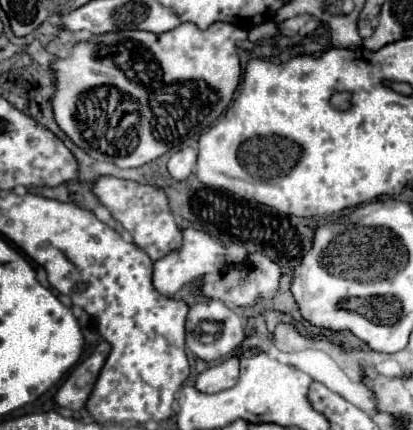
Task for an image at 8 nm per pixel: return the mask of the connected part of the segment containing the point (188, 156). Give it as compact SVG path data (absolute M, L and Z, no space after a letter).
M191 146L187 148L181 148L177 150L171 158L169 158L169 174L175 178L175 180L185 180L191 172L193 172L193 166L197 162L197 150L193 150Z

